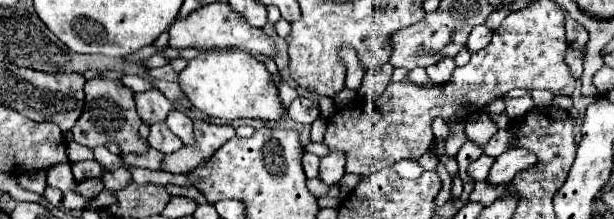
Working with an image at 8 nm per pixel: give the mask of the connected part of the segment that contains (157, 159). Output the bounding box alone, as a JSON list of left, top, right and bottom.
[121,147,166,171]

